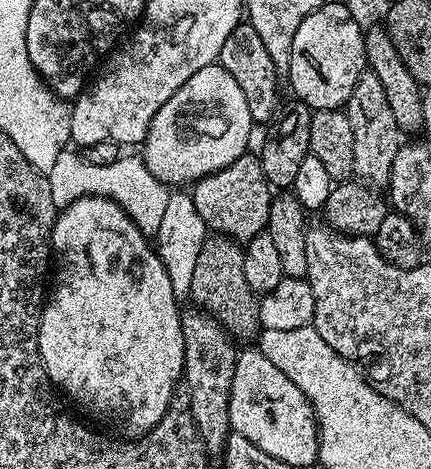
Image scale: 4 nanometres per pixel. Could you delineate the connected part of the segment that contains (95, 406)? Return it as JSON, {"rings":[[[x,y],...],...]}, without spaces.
{"rings":[[[103,196],[83,197],[62,209],[56,215],[49,243],[52,253],[57,254],[57,260],[59,256],[59,273],[55,276],[59,285],[52,292],[50,289],[43,310],[39,313],[39,353],[47,377],[64,397],[72,396],[85,411],[92,412],[93,415],[100,416],[103,420],[124,420],[135,431],[135,434],[151,431],[157,422],[161,422],[165,410],[170,406],[172,398],[180,387],[183,378],[183,359],[185,358],[185,342],[181,330],[181,308],[180,305],[175,305],[178,304],[177,298],[173,294],[173,286],[169,283],[169,274],[165,274],[165,266],[161,262],[158,251],[153,247],[152,241],[144,236],[138,226],[134,224],[129,214],[117,202]]]}

